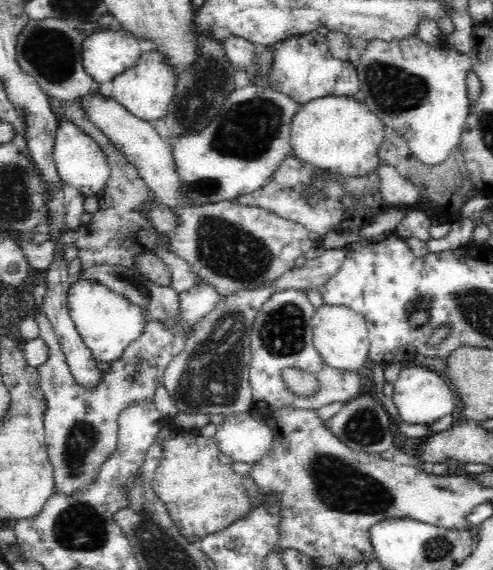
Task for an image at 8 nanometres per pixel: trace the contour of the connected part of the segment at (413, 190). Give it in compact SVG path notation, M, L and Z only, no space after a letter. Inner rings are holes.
M381 161L376 172L379 174L379 192L385 202L395 207L417 203L419 188L405 179L395 167Z

